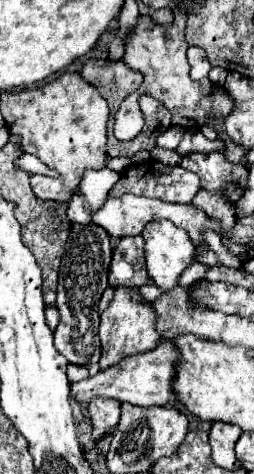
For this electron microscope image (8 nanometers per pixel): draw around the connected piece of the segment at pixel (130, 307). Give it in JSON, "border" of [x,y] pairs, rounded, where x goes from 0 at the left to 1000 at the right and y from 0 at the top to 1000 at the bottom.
{"border":[[[457,608],[457,620],[433,646],[394,662],[386,709],[402,726],[402,751],[386,764],[394,781],[417,781],[465,768],[488,751],[535,751],[535,747],[591,743],[630,722],[630,709],[614,700],[614,662],[598,646],[559,637],[543,612],[496,612],[496,608]]]}

